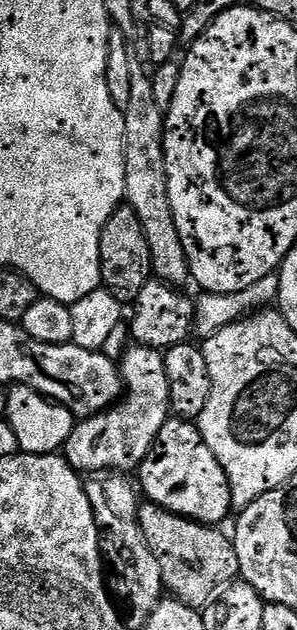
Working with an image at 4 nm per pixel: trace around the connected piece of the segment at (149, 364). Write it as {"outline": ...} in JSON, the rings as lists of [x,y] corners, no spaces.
{"outline":[[[131,345],[121,358],[121,374],[126,394],[114,407],[94,415],[88,419],[78,420],[73,433],[67,438],[67,444],[61,454],[74,471],[80,473],[131,473],[145,461],[152,445],[157,441],[157,433],[161,433],[161,425],[172,418],[173,412],[169,401],[169,377],[165,377],[164,352],[152,347]]]}

